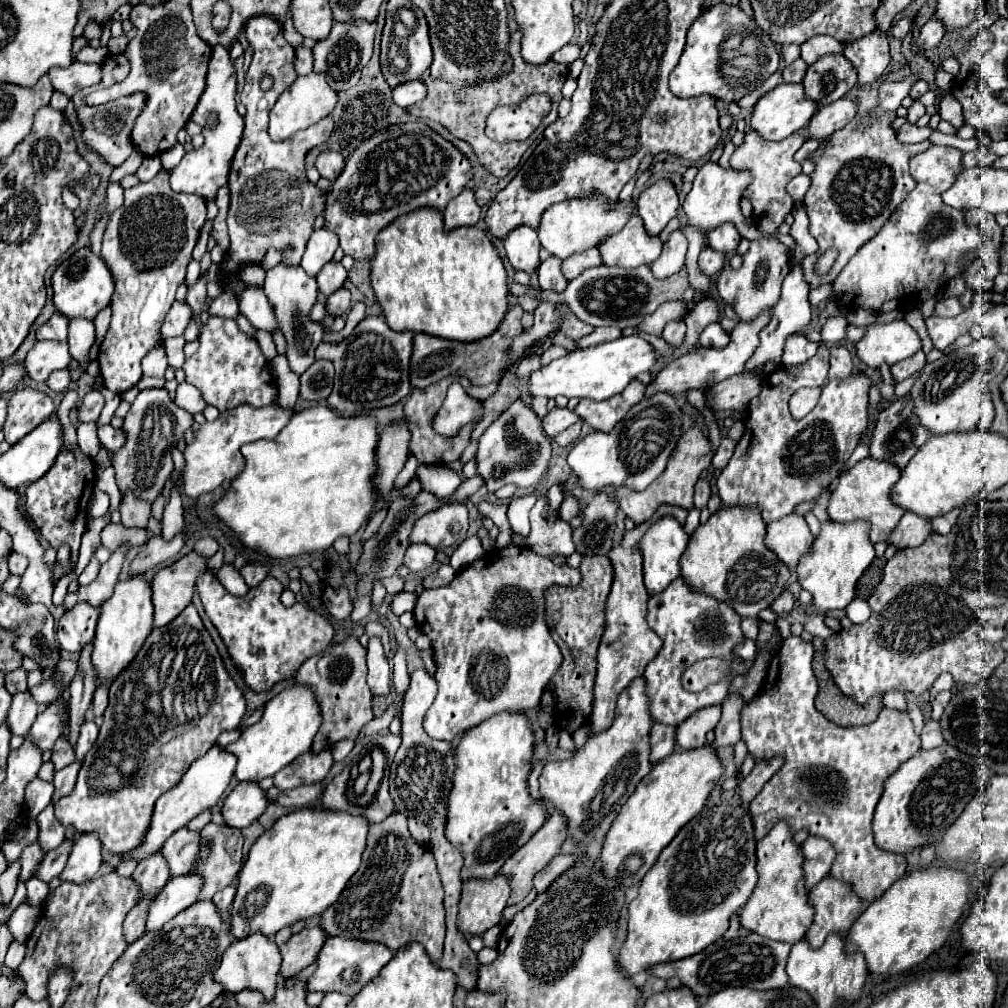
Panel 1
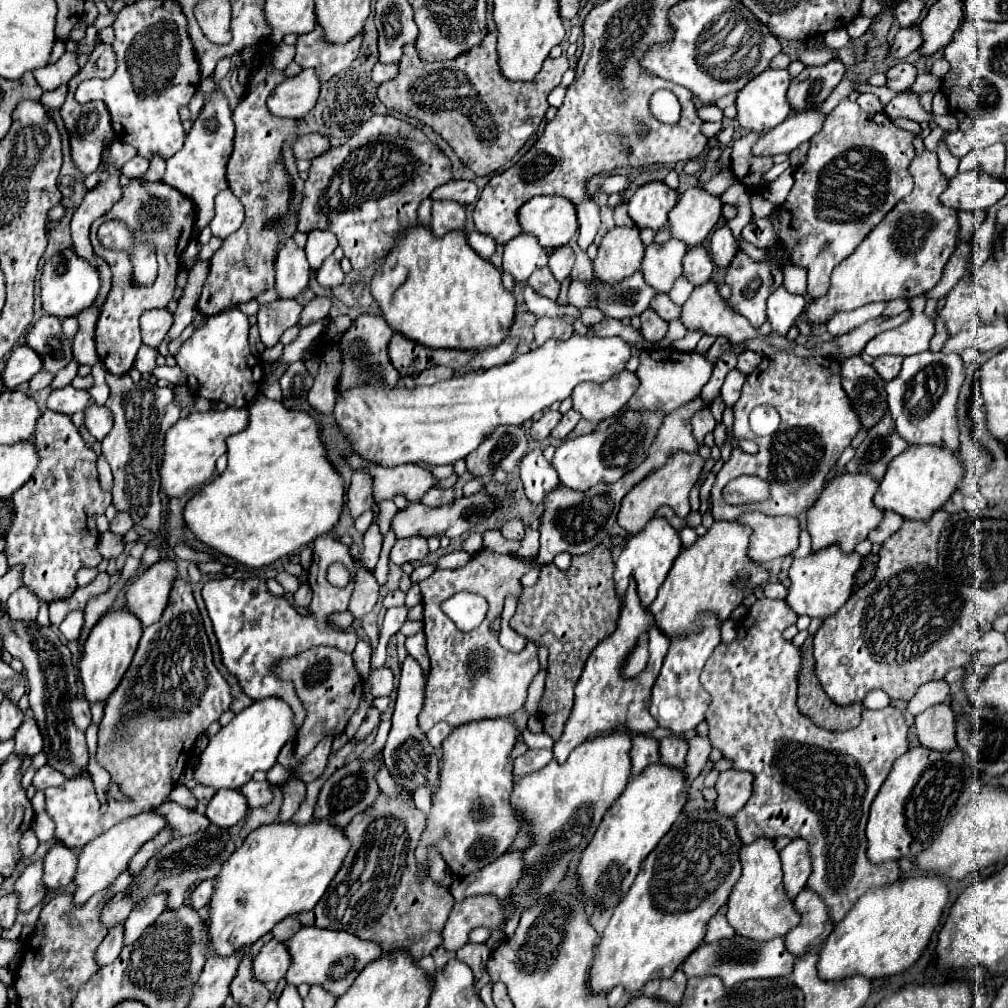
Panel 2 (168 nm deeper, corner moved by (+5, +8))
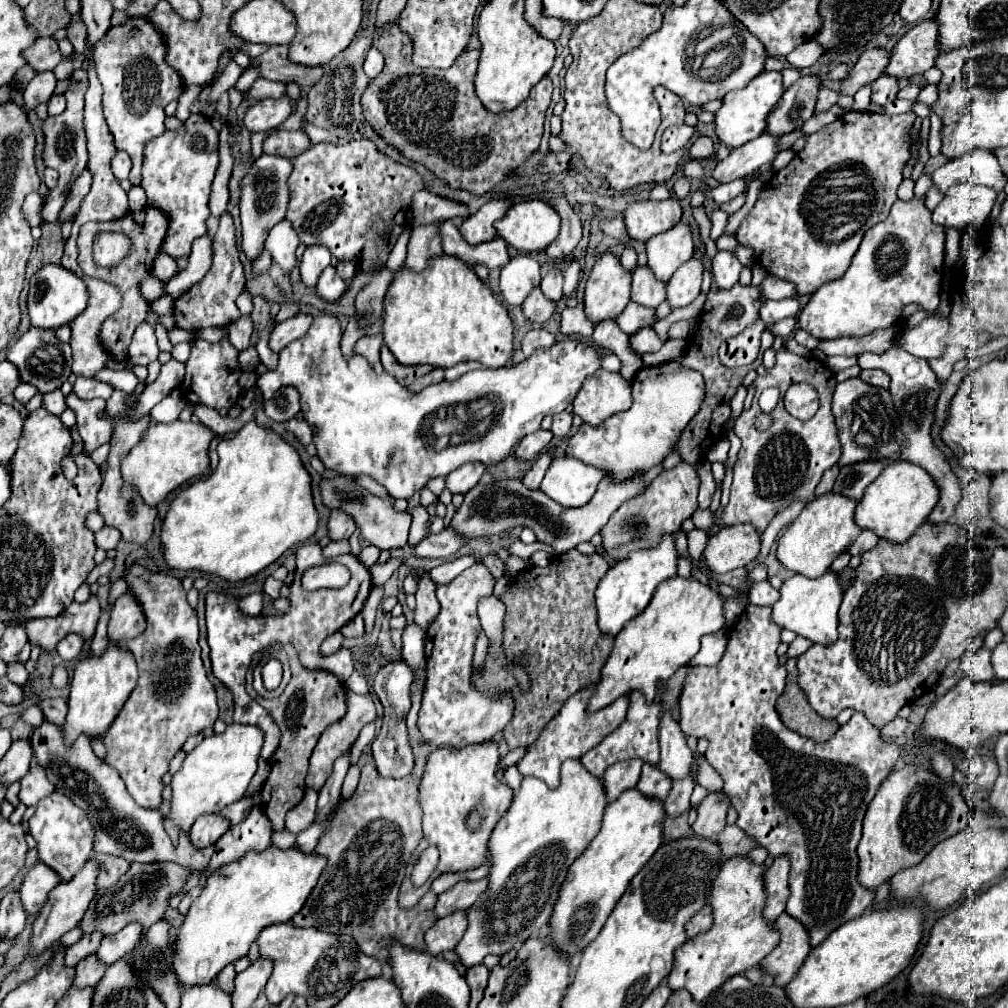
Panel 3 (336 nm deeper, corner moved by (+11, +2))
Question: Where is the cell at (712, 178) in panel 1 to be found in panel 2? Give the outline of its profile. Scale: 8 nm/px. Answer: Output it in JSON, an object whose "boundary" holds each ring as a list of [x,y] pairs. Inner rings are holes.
{"boundary":[[[689,187],[681,193],[677,205],[669,211],[669,223],[675,239],[687,243],[687,247],[699,245],[715,227],[723,209],[723,201],[711,195],[703,187]]]}

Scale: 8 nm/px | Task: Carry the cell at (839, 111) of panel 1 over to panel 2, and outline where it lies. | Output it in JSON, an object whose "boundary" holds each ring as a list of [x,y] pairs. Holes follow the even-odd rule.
{"boundary":[[[819,109],[809,111],[797,111],[789,115],[779,127],[773,127],[773,131],[767,131],[753,147],[755,155],[777,155],[777,153],[789,153],[795,147],[799,147],[803,141],[809,141],[817,131],[821,131],[825,123],[825,113]]]}

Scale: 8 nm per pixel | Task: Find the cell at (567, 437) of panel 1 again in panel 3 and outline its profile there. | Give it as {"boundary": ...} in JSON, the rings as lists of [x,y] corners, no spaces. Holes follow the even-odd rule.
{"boundary":[[[563,411],[563,413],[559,413],[559,415],[553,415],[553,425],[551,425],[553,437],[563,439],[569,431],[571,431],[571,413]]]}

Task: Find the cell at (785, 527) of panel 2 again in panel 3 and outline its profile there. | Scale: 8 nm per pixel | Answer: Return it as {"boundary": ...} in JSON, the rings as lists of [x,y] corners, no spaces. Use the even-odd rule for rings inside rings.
{"boundary":[[[753,525],[723,527],[707,539],[703,559],[713,573],[727,573],[751,563],[761,547],[761,537]]]}

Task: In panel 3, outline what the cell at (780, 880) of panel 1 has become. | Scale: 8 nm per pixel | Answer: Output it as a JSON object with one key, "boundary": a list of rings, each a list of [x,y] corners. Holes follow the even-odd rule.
{"boundary":[[[733,857],[723,863],[711,889],[713,925],[707,933],[687,939],[673,959],[673,969],[667,977],[669,989],[687,989],[695,1001],[703,1001],[715,987],[723,985],[733,975],[745,973],[765,959],[779,943],[779,933],[763,919],[763,865],[755,865],[747,857]]]}

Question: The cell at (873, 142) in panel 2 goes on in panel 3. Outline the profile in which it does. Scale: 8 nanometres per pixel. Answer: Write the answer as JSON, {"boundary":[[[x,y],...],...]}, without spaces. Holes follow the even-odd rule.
{"boundary":[[[847,112],[817,133],[807,135],[803,151],[795,153],[791,163],[775,171],[773,179],[761,187],[755,205],[741,221],[735,235],[737,241],[753,249],[753,257],[767,269],[769,275],[793,283],[801,297],[809,297],[823,283],[839,279],[851,265],[867,229],[883,221],[889,215],[891,205],[897,201],[903,167],[909,159],[905,129],[913,123],[913,117],[913,113],[889,117],[870,112]],[[849,221],[855,221],[861,227],[841,227]]]}

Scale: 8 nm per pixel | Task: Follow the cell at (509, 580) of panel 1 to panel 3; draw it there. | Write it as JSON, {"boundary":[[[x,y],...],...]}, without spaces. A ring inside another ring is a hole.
{"boundary":[[[483,563],[471,565],[447,585],[437,585],[441,613],[427,629],[427,683],[423,689],[423,701],[417,721],[423,741],[431,747],[463,749],[467,745],[489,741],[495,733],[503,731],[511,719],[513,699],[509,695],[493,701],[491,697],[481,695],[471,685],[475,631],[479,629],[477,603],[481,597],[493,595],[493,585],[495,579]]]}

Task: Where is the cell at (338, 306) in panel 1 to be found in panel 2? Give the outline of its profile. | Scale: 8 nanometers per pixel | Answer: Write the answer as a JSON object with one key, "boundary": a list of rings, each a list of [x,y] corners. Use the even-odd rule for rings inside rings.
{"boundary":[[[315,297],[309,305],[305,305],[299,325],[305,327],[305,325],[311,325],[319,319],[325,319],[329,315],[329,309],[331,309],[331,299],[329,297]]]}

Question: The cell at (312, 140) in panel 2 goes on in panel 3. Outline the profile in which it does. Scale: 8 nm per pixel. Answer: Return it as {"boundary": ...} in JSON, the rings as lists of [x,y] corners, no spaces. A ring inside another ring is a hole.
{"boundary":[[[275,129],[271,131],[265,141],[263,141],[263,153],[271,155],[281,155],[281,157],[297,157],[303,151],[307,151],[311,145],[309,137],[305,131],[287,131],[287,129]]]}

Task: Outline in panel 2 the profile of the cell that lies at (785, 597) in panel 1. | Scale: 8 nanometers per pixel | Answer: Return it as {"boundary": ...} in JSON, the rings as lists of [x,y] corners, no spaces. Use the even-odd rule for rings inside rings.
{"boundary":[[[769,583],[769,585],[765,585],[765,597],[769,597],[769,599],[785,599],[785,595],[787,595],[787,589],[781,585],[781,583]]]}

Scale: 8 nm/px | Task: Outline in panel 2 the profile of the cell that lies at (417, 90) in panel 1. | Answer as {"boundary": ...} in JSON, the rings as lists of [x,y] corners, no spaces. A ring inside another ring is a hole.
{"boundary":[[[377,63],[375,67],[373,67],[373,81],[379,85],[379,83],[387,83],[389,79],[395,79],[395,75],[397,75],[397,65],[381,65],[381,63]]]}

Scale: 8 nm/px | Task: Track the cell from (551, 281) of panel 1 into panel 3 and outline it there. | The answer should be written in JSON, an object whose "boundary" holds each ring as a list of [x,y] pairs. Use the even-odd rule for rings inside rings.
{"boundary":[[[535,287],[531,291],[531,295],[523,301],[523,315],[527,321],[533,321],[533,323],[545,323],[551,319],[553,311],[555,311],[555,303],[549,301],[539,287]]]}

